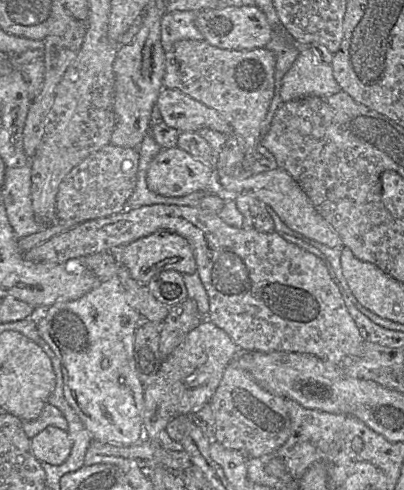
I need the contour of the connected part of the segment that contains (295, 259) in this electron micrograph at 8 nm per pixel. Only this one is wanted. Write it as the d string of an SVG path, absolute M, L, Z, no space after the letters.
M154 204L125 209L118 214L89 220L63 231L24 252L24 257L34 262L65 264L103 251L119 251L162 229L173 231L189 242L197 265L196 272L209 298L208 319L224 330L241 351L306 353L332 364L341 364L346 356L361 356L365 340L350 316L321 255L300 248L276 231L263 233L253 228L235 228L225 223L218 214L198 206Z

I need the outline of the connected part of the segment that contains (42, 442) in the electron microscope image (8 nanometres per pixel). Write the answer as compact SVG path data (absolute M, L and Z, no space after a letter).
M48 426L31 439L31 449L40 461L61 465L69 457L72 442L66 431Z

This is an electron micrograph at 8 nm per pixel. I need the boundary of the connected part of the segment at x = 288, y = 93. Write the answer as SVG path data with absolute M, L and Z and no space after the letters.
M304 48L284 75L280 95L282 102L288 102L305 96L330 96L340 91L331 64L318 61L309 48Z

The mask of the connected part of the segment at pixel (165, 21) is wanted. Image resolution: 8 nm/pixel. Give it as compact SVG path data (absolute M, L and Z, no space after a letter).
M171 11L166 12L161 19L163 34L161 44L168 51L174 42L179 40L202 40L200 31L195 26L198 11Z

